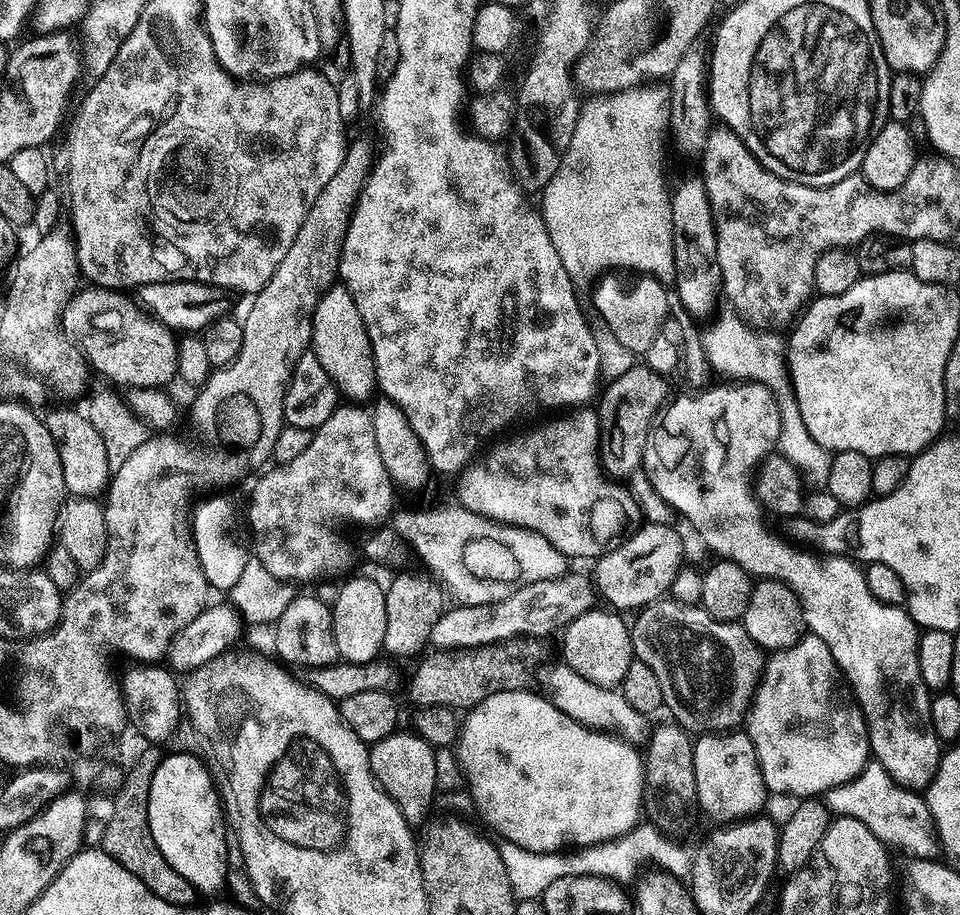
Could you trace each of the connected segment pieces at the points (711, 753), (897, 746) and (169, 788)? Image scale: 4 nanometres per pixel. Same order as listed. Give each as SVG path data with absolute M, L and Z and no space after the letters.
M733 730L719 734L704 734L692 745L694 782L699 811L727 826L763 813L764 799L770 796L764 784L754 742L747 731Z
M732 382L727 386L729 388L709 386L699 394L680 396L663 409L644 448L642 472L648 475L653 490L700 531L705 546L717 552L715 555L719 559L741 564L753 578L775 578L796 591L807 631L826 642L843 679L850 685L852 695L860 705L860 711L864 713L864 720L868 723L868 747L875 763L882 765L886 774L890 774L890 778L903 788L927 789L940 765L942 741L934 734L930 722L932 696L922 682L922 670L918 670L918 626L903 607L883 604L870 594L864 568L856 568L855 559L847 555L821 558L793 546L787 539L778 540L764 528L760 518L762 509L750 487L750 475L755 464L769 455L768 440L775 441L779 435L779 412L772 392L764 384Z
M176 752L161 759L158 770L154 770L154 782L150 782L148 821L150 834L166 862L170 862L197 893L216 892L223 886L228 876L230 832L214 776L212 780L207 766L198 757Z

